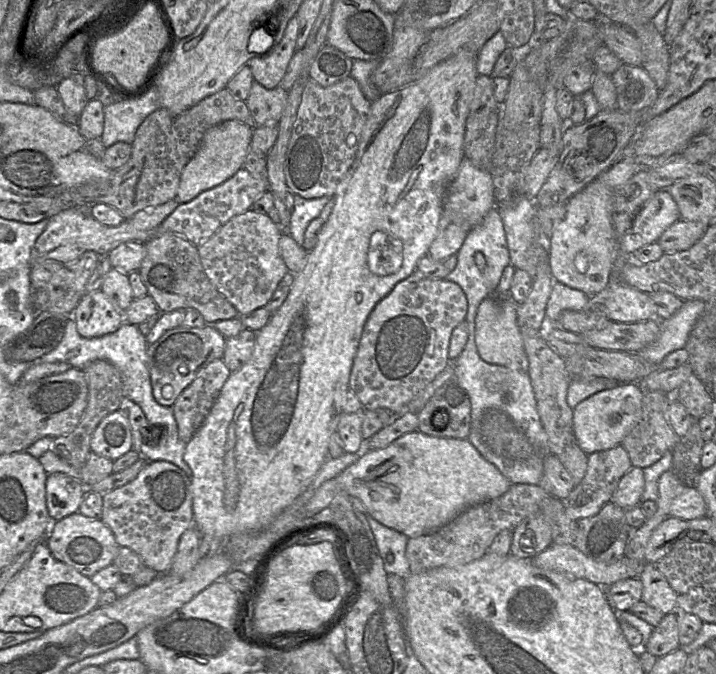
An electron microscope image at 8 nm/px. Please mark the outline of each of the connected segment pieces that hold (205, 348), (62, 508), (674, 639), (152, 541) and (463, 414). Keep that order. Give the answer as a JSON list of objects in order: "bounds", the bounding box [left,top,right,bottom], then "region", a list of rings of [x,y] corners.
[{"bounds":[148,324,226,407],"region":[[[207,324],[198,328],[179,326],[166,331],[157,341],[148,343],[148,368],[155,400],[162,406],[172,407],[184,389],[196,379],[208,364],[216,359],[223,359],[225,344],[226,338]]]},{"bounds":[45,473,85,522],"region":[[[63,473],[48,475],[45,497],[48,514],[53,522],[79,511],[85,487],[80,481]]]},{"bounds":[646,612,680,658],"region":[[[670,612],[664,615],[654,628],[646,643],[646,651],[657,658],[663,657],[680,647],[677,614]]]},{"bounds":[101,461,193,574],"region":[[[151,461],[129,483],[103,494],[101,520],[112,531],[119,546],[131,549],[148,566],[164,574],[169,572],[182,534],[193,526],[192,480],[178,466],[169,461]]]},{"bounds":[418,380,471,439],"region":[[[454,380],[439,388],[418,415],[418,431],[438,439],[468,439],[471,402]]]}]

